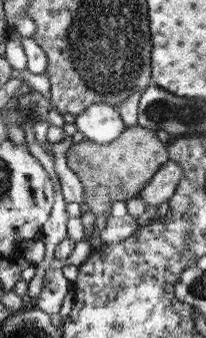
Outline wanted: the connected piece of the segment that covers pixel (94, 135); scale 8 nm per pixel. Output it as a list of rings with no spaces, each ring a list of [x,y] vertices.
[[[94,103],[87,107],[76,114],[74,124],[86,142],[95,144],[115,142],[127,128],[117,105],[109,103]]]

